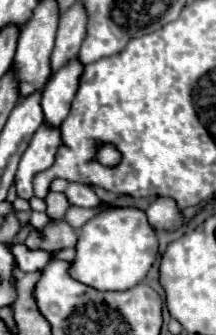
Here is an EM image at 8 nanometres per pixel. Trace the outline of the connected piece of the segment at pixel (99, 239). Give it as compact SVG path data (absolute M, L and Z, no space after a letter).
M113 208L103 212L79 230L77 258L71 266L71 276L95 290L129 290L143 282L149 268L157 260L157 234L149 226L145 212L137 208Z

